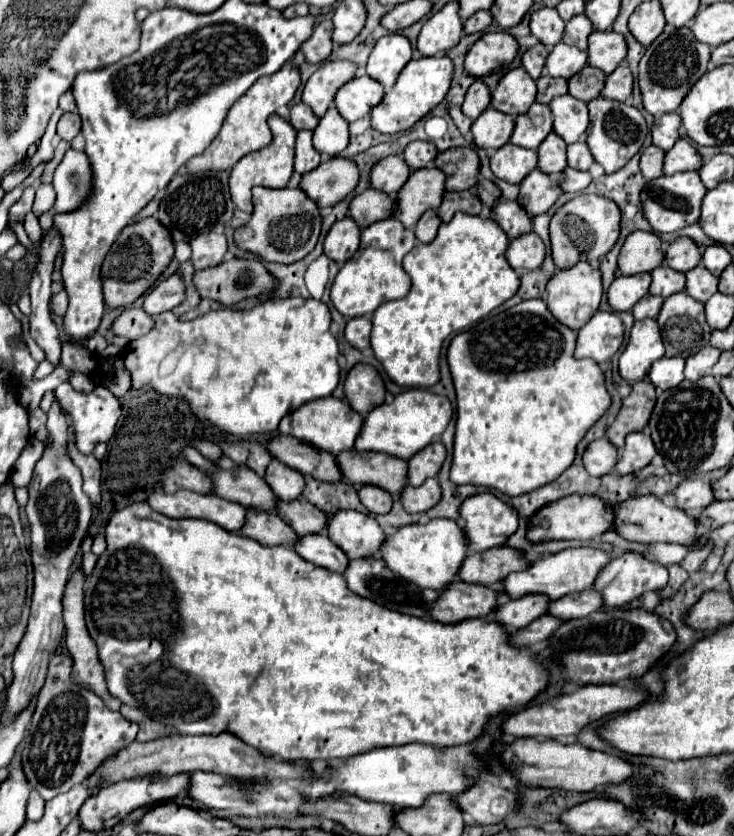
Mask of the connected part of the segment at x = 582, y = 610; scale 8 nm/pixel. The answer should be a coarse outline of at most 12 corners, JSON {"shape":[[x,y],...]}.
{"shape":[[584,590],[552,600],[548,614],[584,618],[604,606],[598,592]]}

